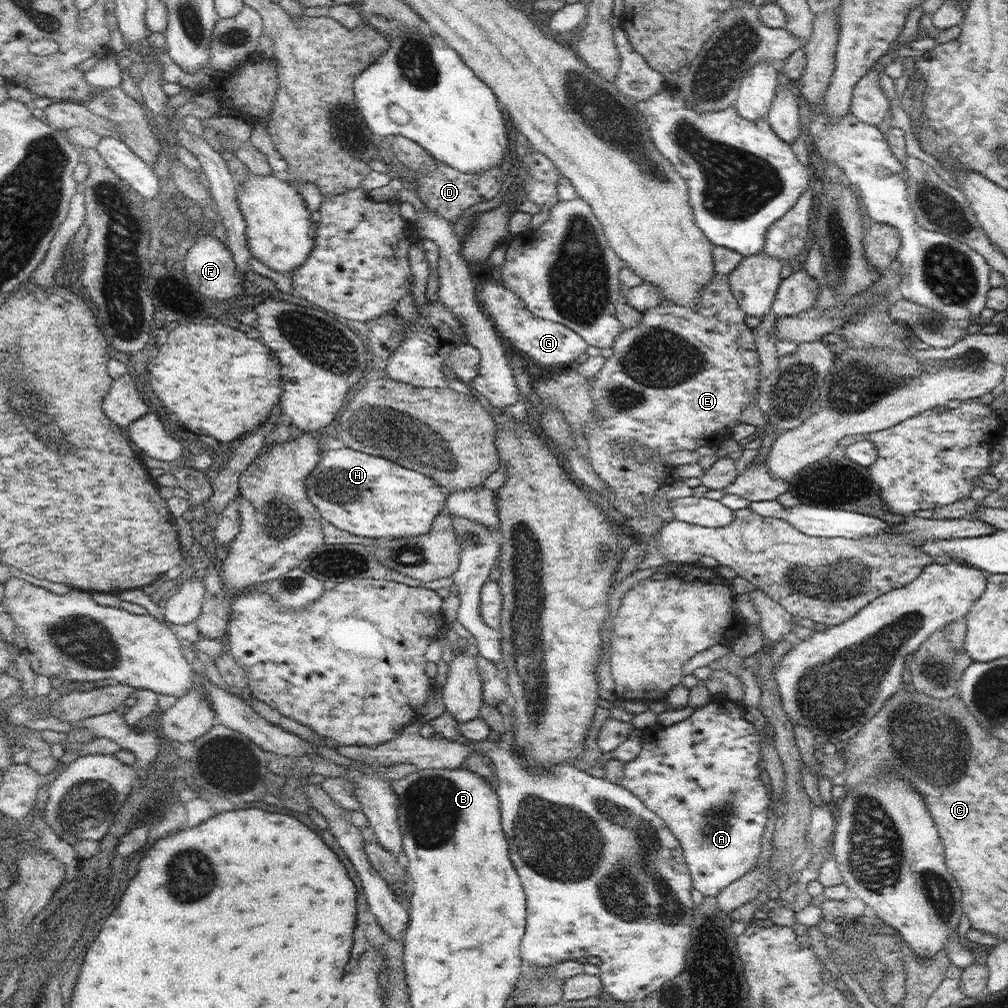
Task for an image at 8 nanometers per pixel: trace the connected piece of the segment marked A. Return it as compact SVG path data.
M718 698L711 700L704 707L697 707L692 715L685 720L674 723L668 727L662 728L658 732L654 732L650 738L644 738L644 746L642 752L624 763L624 776L620 778L620 785L628 788L634 793L643 804L652 810L662 822L670 829L670 832L679 840L680 846L683 848L684 860L690 871L690 876L693 882L693 888L700 890L705 896L715 897L720 892L720 889L732 884L734 880L742 878L746 872L750 872L756 867L758 856L761 852L761 840L766 828L767 810L769 809L770 800L768 797L768 788L762 778L758 763L761 759L761 742L762 738L759 732L754 728L754 725L744 718L744 706L740 702L733 701L730 698Z

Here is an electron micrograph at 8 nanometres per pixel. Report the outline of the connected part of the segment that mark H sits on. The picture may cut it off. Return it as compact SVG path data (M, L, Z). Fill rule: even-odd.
M346 446L336 450L323 449L320 462L307 476L305 486L309 499L316 505L319 517L323 517L338 529L363 538L423 536L430 531L434 517L444 512L448 497L448 491L429 476L414 469L404 468L381 456Z

